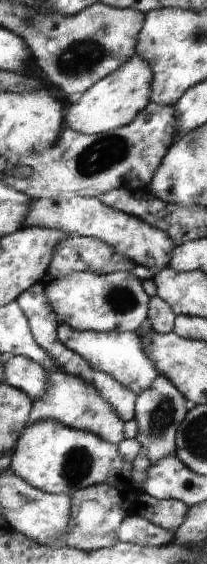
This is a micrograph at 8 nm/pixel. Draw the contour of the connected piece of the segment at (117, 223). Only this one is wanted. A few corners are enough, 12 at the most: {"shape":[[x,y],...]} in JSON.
{"shape":[[96,197],[32,199],[22,227],[99,238],[154,274],[177,246]]}

